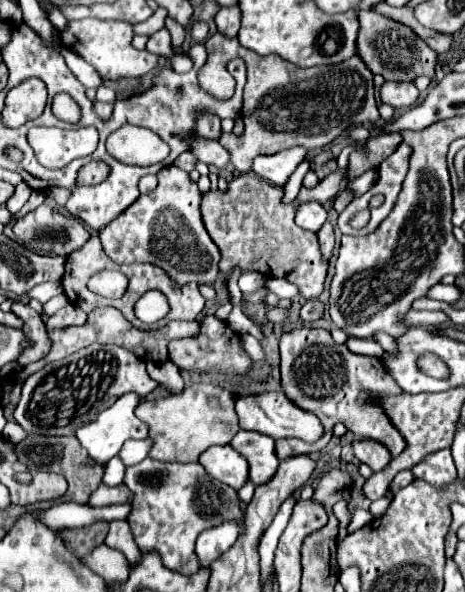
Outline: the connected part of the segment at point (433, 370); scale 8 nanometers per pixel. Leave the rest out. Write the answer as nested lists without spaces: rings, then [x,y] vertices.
[[[433,353],[421,355],[421,357],[417,359],[417,367],[419,367],[419,371],[423,371],[425,375],[435,377],[435,379],[447,379],[447,377],[449,377],[447,365],[445,365],[439,357],[435,357]]]

